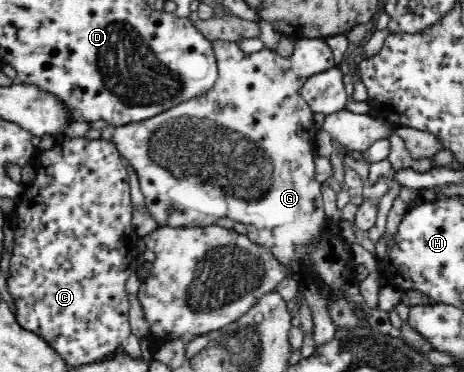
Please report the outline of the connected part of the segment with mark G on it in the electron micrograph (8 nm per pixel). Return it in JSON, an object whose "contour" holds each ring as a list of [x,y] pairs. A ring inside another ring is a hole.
{"contour":[[[302,38],[301,40],[295,40],[295,47],[293,53],[289,57],[282,57],[274,50],[268,50],[265,47],[259,51],[246,55],[244,51],[240,50],[240,47],[234,41],[224,41],[223,39],[212,39],[212,50],[214,50],[214,56],[216,56],[216,63],[218,66],[218,77],[202,95],[198,97],[192,97],[188,101],[174,105],[150,119],[144,121],[138,121],[134,124],[121,125],[114,131],[113,143],[116,145],[118,152],[120,152],[124,158],[130,162],[130,165],[136,170],[138,174],[140,189],[144,196],[144,202],[146,208],[150,210],[151,216],[156,221],[159,221],[162,225],[168,225],[173,228],[195,228],[200,226],[212,225],[216,220],[221,217],[228,217],[234,222],[243,223],[247,230],[247,236],[256,242],[258,245],[268,248],[273,256],[282,263],[287,269],[294,280],[297,282],[297,291],[300,299],[306,300],[308,307],[310,308],[310,314],[312,314],[313,321],[313,336],[317,345],[324,343],[324,341],[330,341],[330,337],[334,334],[336,327],[365,327],[365,323],[368,319],[363,315],[361,310],[354,306],[352,303],[348,303],[342,298],[340,289],[344,283],[350,283],[350,281],[360,280],[360,273],[357,271],[356,263],[350,254],[350,245],[346,242],[342,242],[342,239],[338,237],[338,231],[332,231],[328,226],[324,226],[328,223],[326,215],[324,214],[324,203],[322,200],[322,193],[320,185],[315,178],[315,161],[316,153],[315,149],[315,126],[314,126],[314,112],[306,106],[304,98],[301,94],[302,86],[306,83],[306,80],[312,75],[322,73],[327,69],[336,67],[335,57],[330,49],[330,46],[326,44],[326,41],[322,38]],[[313,241],[313,248],[309,254],[302,254],[306,243]],[[322,280],[326,283],[326,287],[333,289],[335,296],[333,302],[329,302],[328,298],[324,296],[320,290],[318,290],[315,281]]]}

